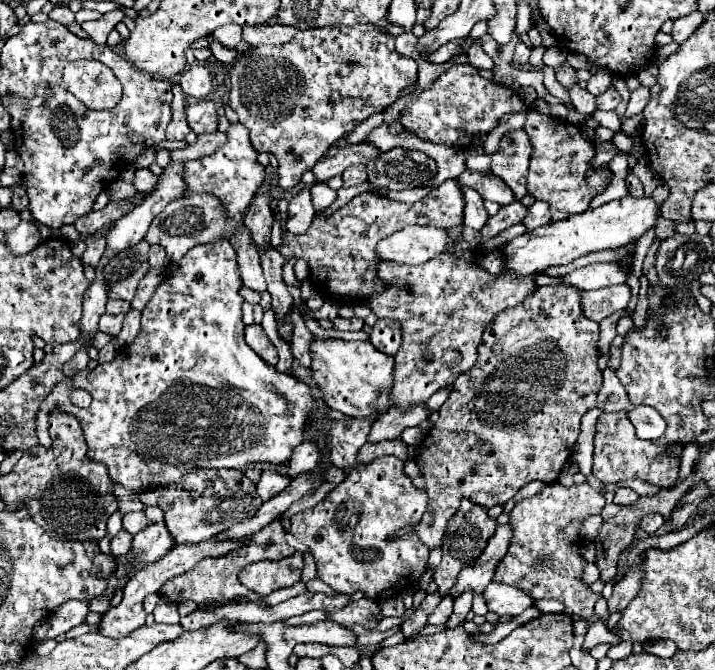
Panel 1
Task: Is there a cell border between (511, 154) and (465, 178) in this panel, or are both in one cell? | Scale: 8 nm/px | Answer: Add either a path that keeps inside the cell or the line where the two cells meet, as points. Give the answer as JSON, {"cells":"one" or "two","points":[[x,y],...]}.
{"cells":"two","points":[[490,173],[502,179],[502,181],[504,181],[504,183],[506,183],[506,185],[510,187],[512,193],[514,194],[515,200]]}

